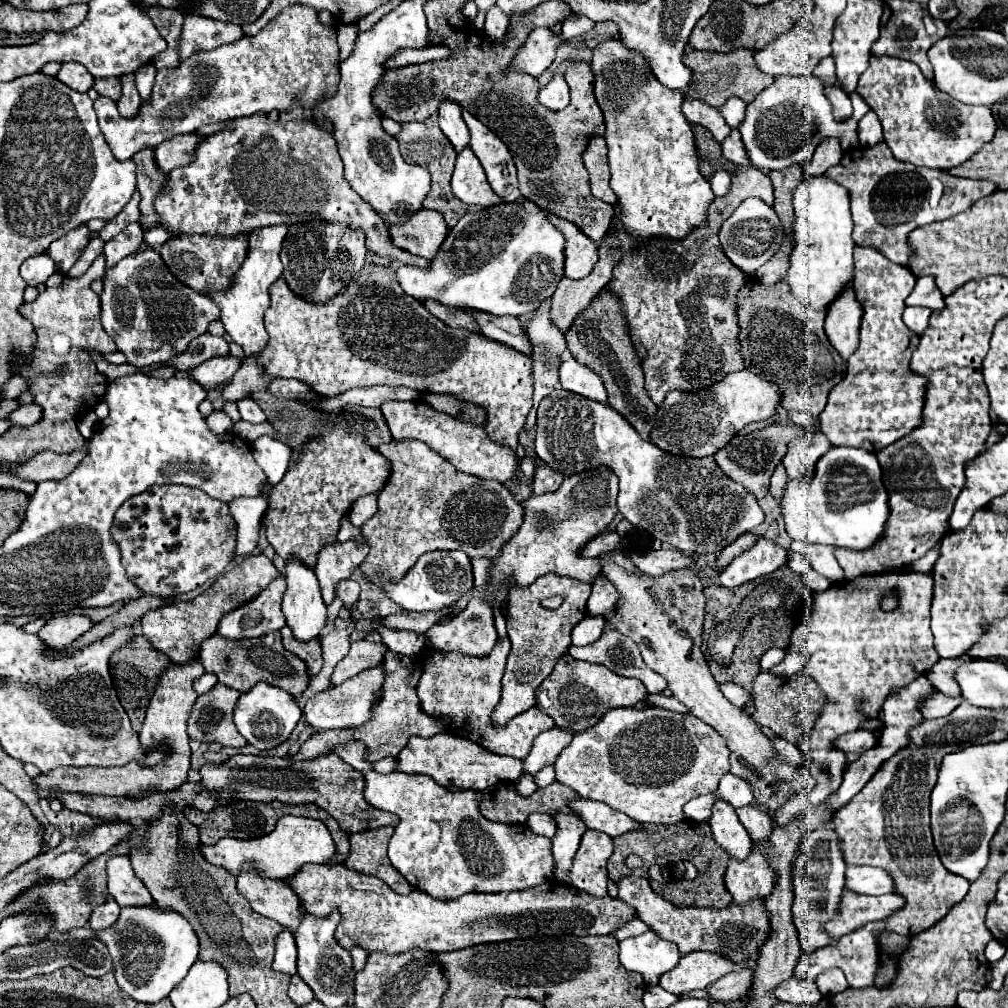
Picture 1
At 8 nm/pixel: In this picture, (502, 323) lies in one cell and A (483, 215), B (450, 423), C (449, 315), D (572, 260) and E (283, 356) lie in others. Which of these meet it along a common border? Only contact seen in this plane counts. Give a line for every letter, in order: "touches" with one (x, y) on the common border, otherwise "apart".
A: touches (491, 312)
B: apart
C: touches (473, 318)
D: apart
E: touches (504, 344)

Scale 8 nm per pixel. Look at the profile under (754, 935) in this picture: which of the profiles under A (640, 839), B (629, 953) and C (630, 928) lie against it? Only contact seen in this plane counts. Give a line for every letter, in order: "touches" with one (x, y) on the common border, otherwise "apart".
A: touches (668, 900)
B: touches (668, 940)
C: touches (644, 922)

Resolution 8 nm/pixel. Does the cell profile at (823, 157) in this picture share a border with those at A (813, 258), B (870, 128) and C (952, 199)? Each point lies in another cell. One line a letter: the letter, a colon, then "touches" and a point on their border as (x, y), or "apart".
A: touches (814, 174)
B: apart
C: touches (837, 163)

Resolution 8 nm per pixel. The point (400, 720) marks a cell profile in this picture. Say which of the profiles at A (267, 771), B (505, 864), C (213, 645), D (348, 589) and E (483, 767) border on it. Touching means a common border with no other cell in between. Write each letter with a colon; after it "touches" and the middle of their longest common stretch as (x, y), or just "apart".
A: touches (312, 758)
B: touches (357, 740)
C: apart
D: apart
E: touches (420, 736)

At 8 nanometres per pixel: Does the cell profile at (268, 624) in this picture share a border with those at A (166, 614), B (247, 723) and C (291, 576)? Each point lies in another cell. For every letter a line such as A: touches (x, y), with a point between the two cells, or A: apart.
A: touches (246, 602)
B: apart
C: touches (281, 599)

